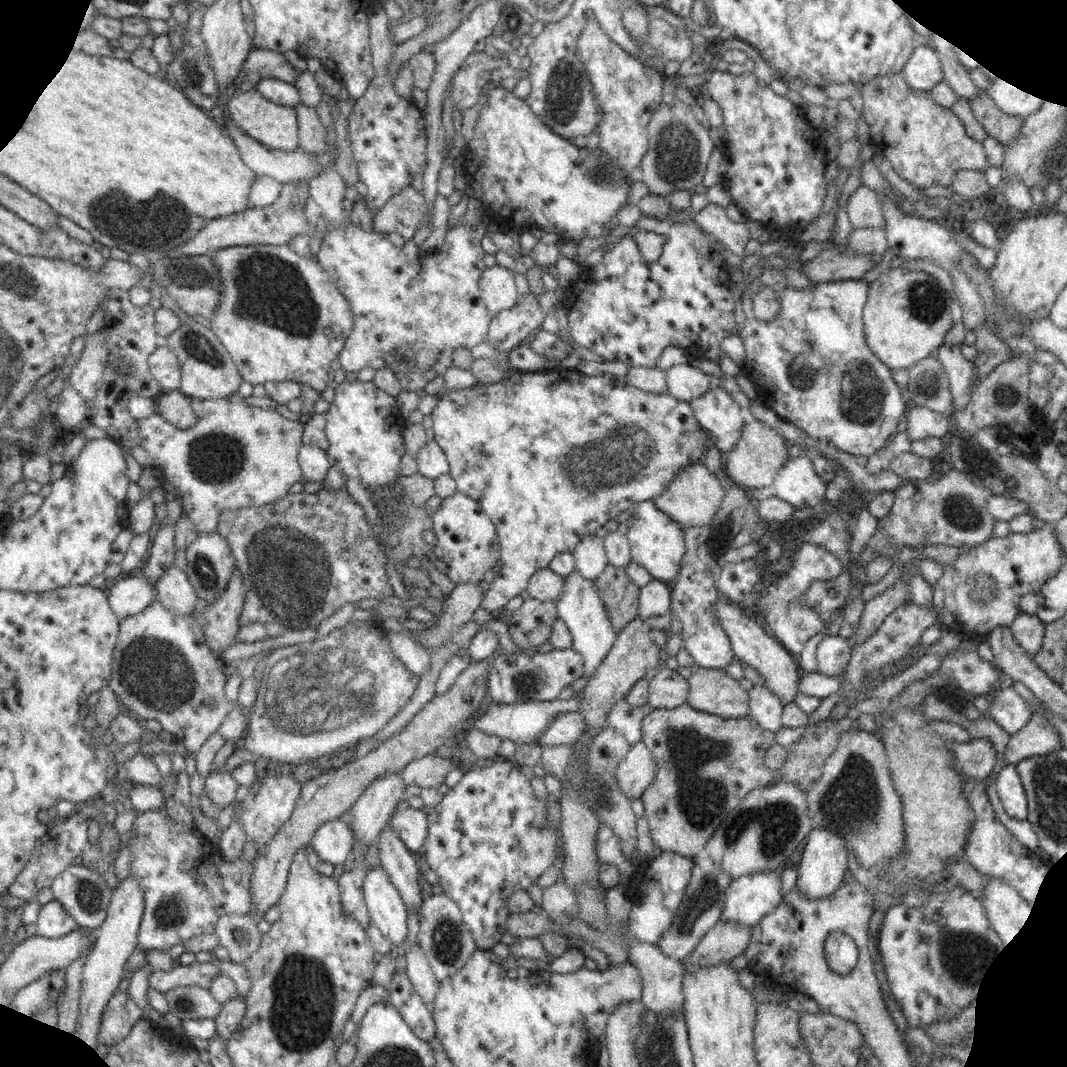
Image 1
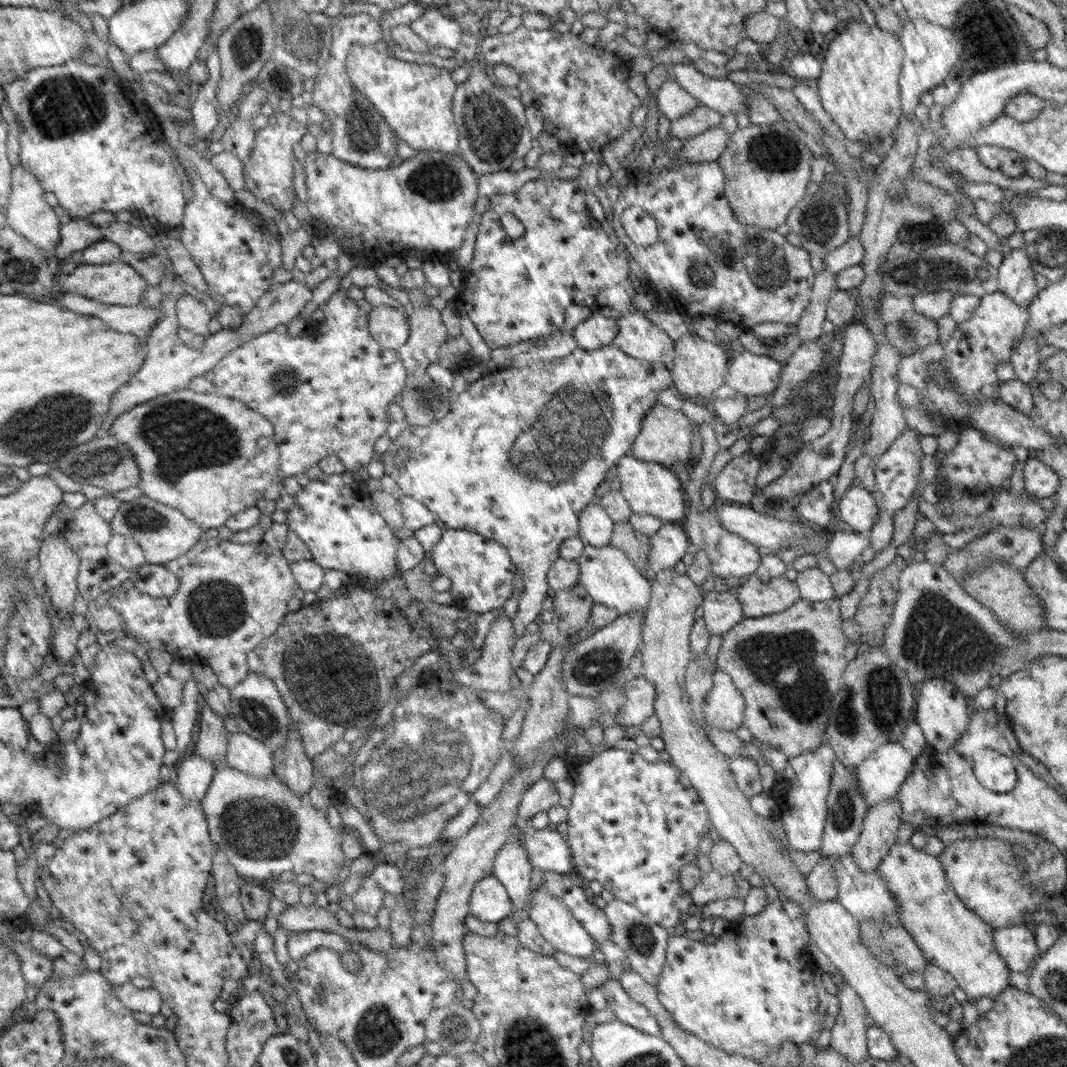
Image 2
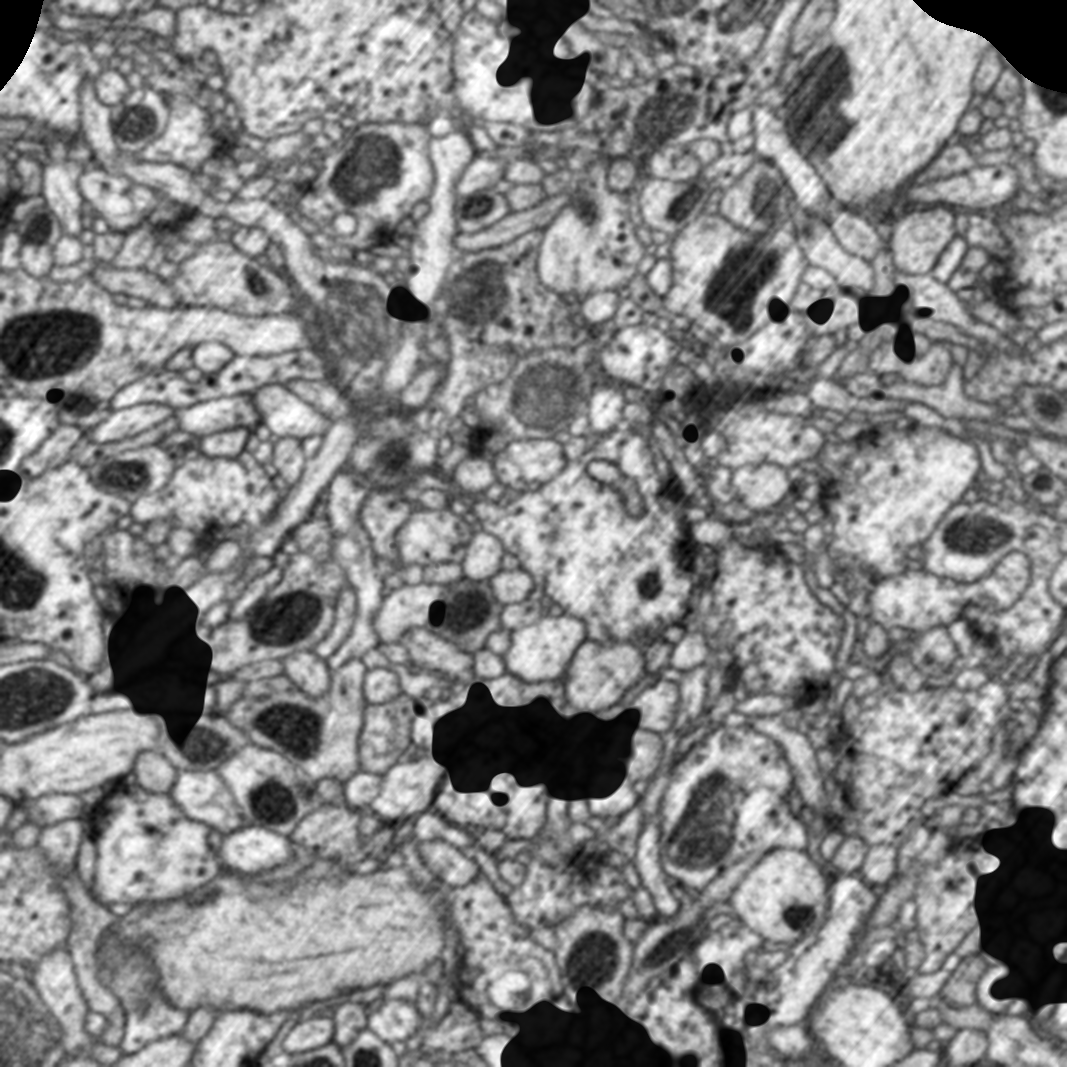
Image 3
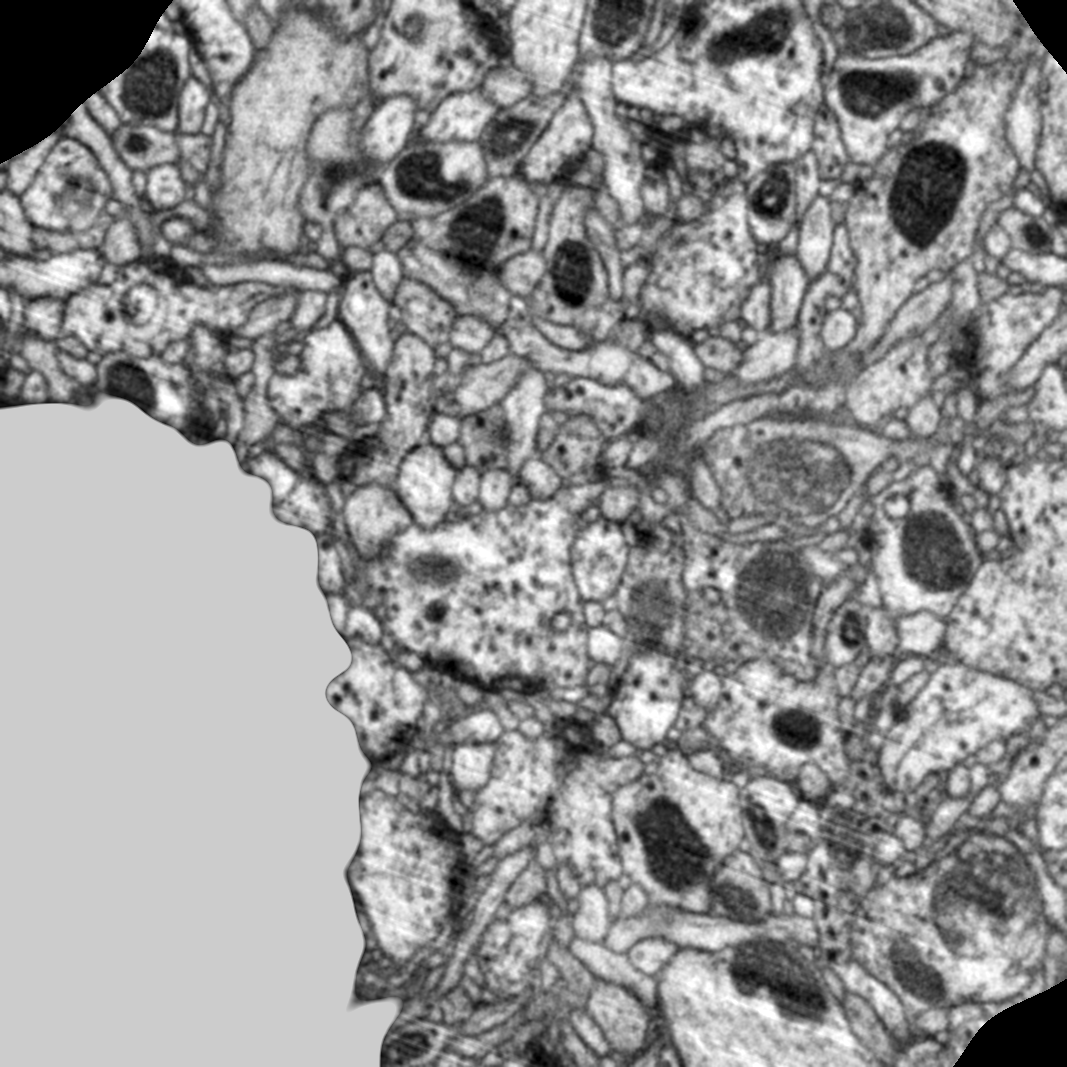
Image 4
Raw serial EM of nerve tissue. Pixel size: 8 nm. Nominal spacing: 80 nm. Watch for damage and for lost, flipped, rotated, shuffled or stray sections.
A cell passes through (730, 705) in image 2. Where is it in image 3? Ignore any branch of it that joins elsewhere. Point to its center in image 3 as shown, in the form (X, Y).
(312, 674)

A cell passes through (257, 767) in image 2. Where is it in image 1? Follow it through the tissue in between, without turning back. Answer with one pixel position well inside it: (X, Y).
(174, 591)

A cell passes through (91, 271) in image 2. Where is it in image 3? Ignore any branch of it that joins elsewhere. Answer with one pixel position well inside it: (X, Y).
(915, 241)

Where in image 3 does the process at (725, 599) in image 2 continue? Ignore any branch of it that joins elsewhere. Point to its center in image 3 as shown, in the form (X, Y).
(381, 685)

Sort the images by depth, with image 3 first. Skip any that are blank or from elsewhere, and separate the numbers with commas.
3, 4, 1, 2

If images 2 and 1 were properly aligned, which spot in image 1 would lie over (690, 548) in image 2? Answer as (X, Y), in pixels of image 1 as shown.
(667, 616)

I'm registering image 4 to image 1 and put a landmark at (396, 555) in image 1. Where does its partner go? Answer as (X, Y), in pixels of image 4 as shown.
(668, 568)

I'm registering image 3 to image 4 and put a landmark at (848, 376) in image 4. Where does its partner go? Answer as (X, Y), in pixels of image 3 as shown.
(250, 326)

